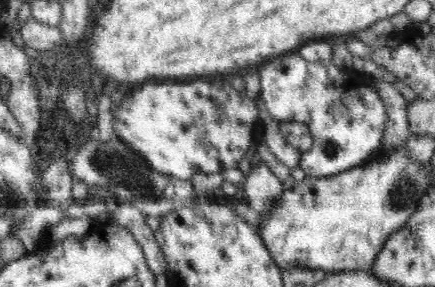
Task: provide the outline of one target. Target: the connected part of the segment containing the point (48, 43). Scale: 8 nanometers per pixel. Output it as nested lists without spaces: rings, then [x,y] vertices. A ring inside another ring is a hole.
[[[33,18],[20,27],[20,33],[26,46],[46,55],[62,43],[62,35],[57,26],[49,26]]]

